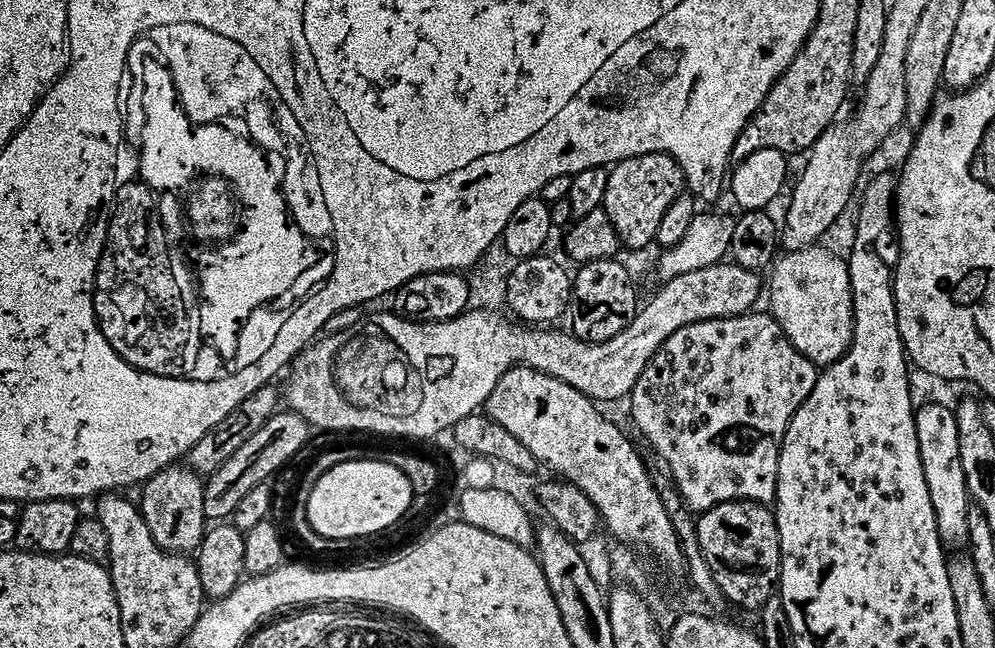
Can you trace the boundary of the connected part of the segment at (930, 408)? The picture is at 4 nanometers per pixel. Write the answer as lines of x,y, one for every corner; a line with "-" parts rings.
928,404
916,414
918,446
922,458
924,477
931,492
936,512
936,527
941,543
950,546
965,544
971,537
969,519
972,512
971,491
960,458
959,422
957,413
944,404

